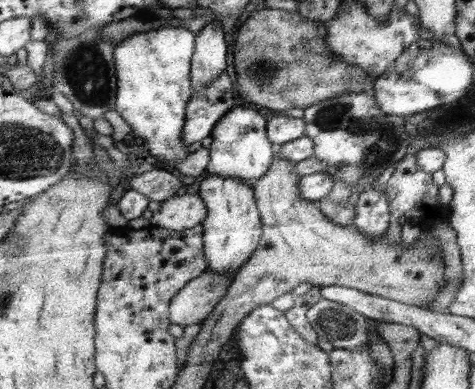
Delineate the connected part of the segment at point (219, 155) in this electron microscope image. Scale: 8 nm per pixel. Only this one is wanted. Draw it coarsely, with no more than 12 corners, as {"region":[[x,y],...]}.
{"region":[[239,101],[213,127],[209,174],[253,187],[273,163],[268,117]]}

